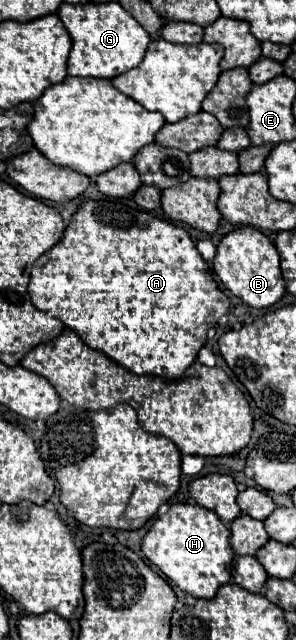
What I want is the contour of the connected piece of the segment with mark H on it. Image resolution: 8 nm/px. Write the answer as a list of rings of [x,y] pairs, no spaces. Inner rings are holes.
[[[178,502],[150,526],[142,540],[142,552],[182,592],[192,594],[194,598],[212,598],[216,590],[230,580],[234,550],[228,536],[228,526],[214,510]]]

